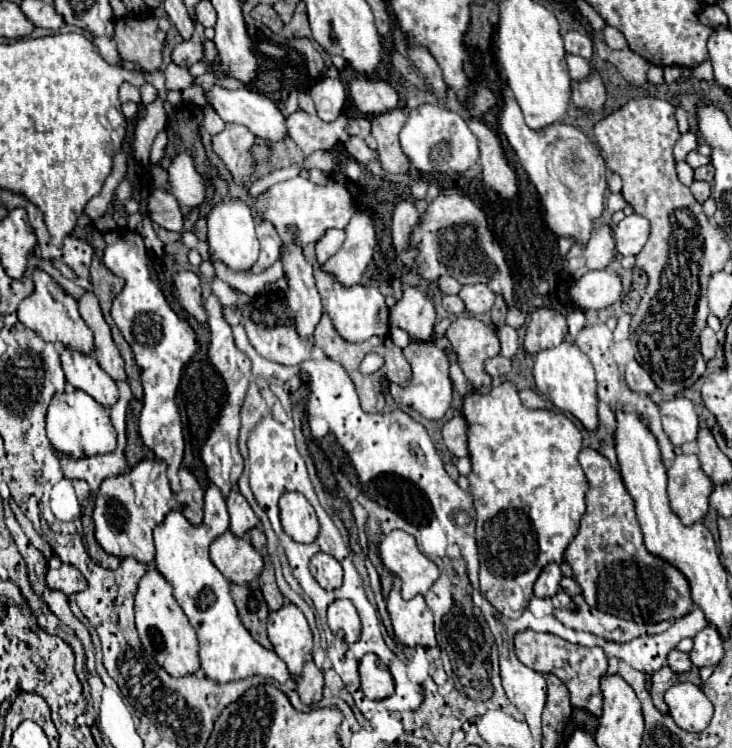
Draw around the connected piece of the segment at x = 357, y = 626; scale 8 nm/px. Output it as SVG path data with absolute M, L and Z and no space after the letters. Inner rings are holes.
M337 599L327 611L327 621L335 637L345 639L347 643L359 641L361 633L361 621L357 615L357 609L351 601L347 599Z

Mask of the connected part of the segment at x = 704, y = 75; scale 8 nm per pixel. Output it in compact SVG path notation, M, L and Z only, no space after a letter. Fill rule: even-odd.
M705 61L705 63L697 65L697 67L693 67L691 71L693 71L693 77L697 77L697 79L707 79L707 81L713 79L713 67L711 67L711 61Z

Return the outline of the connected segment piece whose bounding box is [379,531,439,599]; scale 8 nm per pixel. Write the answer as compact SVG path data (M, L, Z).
M391 531L379 545L383 565L403 581L403 599L425 595L429 587L439 579L439 567L425 557L413 535L405 531Z

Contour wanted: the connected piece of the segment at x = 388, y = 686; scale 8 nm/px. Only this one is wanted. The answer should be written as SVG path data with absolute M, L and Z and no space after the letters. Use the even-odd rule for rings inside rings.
M373 653L361 659L359 675L361 675L361 689L367 699L381 701L391 697L391 693L395 693L395 681L391 677L391 671Z

